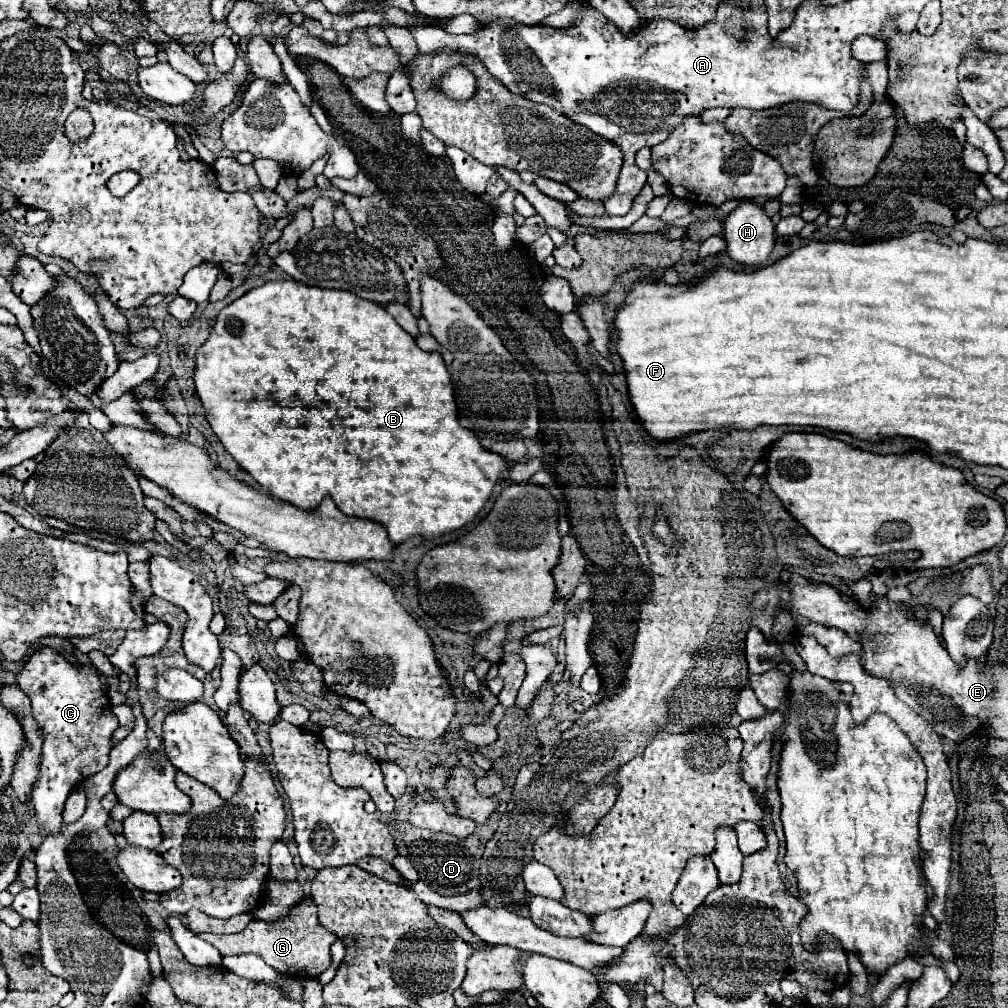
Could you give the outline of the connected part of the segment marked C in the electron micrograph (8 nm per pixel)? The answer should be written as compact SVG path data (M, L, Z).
M47 646L33 652L25 668L17 674L17 684L31 698L33 718L43 728L41 774L31 792L31 802L35 806L39 828L47 836L53 836L61 832L61 812L69 792L107 766L111 750L109 738L117 728L117 718L111 712L111 700L101 686L97 672L89 666L77 670Z

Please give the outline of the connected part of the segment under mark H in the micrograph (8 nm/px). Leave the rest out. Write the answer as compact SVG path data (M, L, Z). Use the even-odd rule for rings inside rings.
M743 200L731 214L729 218L723 222L723 240L727 242L727 254L731 260L735 260L737 264L743 266L759 266L767 260L767 256L773 250L775 244L775 228L771 218L767 218L763 214L763 210L747 200Z

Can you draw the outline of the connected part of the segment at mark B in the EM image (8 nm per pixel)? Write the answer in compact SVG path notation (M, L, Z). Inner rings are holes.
M295 280L281 282L265 282L259 288L249 290L233 304L223 308L217 316L217 322L211 330L209 340L197 350L197 366L195 366L195 390L203 402L205 416L225 446L225 450L237 460L237 464L249 472L269 494L289 502L301 510L319 508L325 494L329 494L337 508L347 516L367 518L385 526L389 540L393 544L407 542L415 536L423 540L435 540L447 532L455 532L465 528L475 520L475 516L487 504L493 486L499 476L509 468L509 462L499 454L485 450L475 438L475 434L459 424L459 414L453 396L451 374L445 368L443 358L437 352L423 352L417 348L415 338L407 334L385 310L383 306L361 300L351 292L339 290L323 290L317 286L305 286Z

